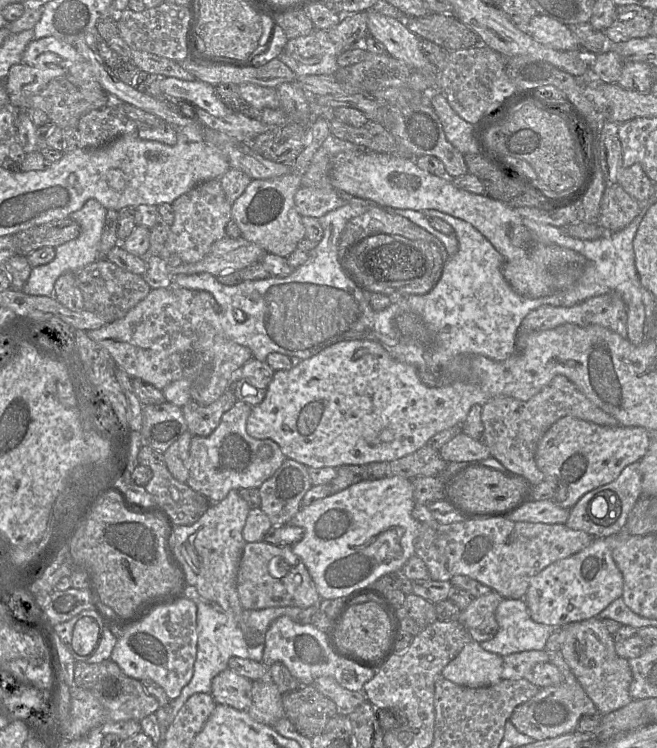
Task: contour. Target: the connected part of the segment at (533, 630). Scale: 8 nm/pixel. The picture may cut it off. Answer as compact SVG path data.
M504 598L501 603L498 605L495 611L495 617L497 619L499 630L496 636L485 642L481 642L481 647L491 653L498 654L502 657L513 654L513 653L519 653L524 651L530 651L530 650L544 650L547 640L550 637L550 635L556 630L556 628L561 627L553 627L546 624L541 624L535 622L529 613L528 606L523 599L508 599Z

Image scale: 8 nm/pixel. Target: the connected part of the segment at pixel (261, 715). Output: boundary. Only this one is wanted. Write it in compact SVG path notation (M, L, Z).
M269 677L252 681L252 701L247 712L253 720L274 726L285 716L282 697L283 694Z

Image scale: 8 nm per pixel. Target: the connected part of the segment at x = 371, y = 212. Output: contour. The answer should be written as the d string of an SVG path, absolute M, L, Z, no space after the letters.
M373 205L363 214L352 218L342 231L338 245L341 263L352 245L374 234L399 235L411 240L433 238L433 235L407 218Z

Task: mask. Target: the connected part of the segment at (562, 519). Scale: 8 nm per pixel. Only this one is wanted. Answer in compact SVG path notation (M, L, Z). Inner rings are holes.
M531 500L507 517L516 522L566 524L569 516L570 510L560 507L553 500Z

